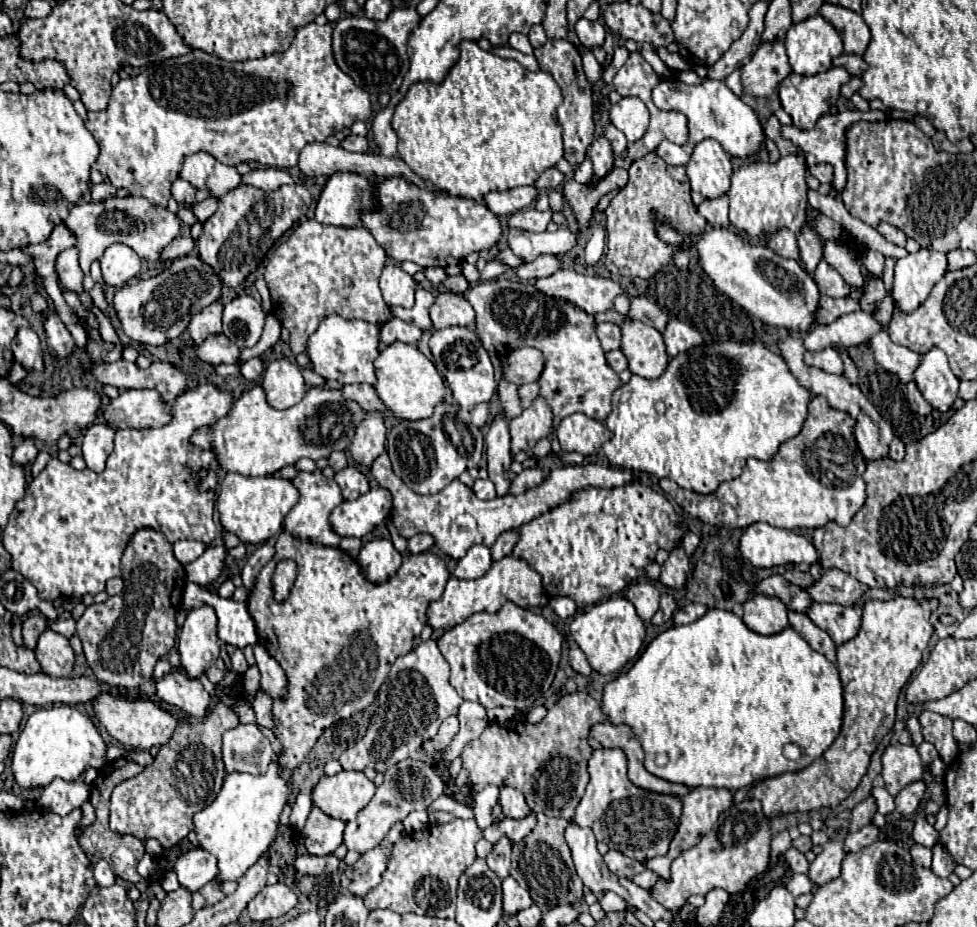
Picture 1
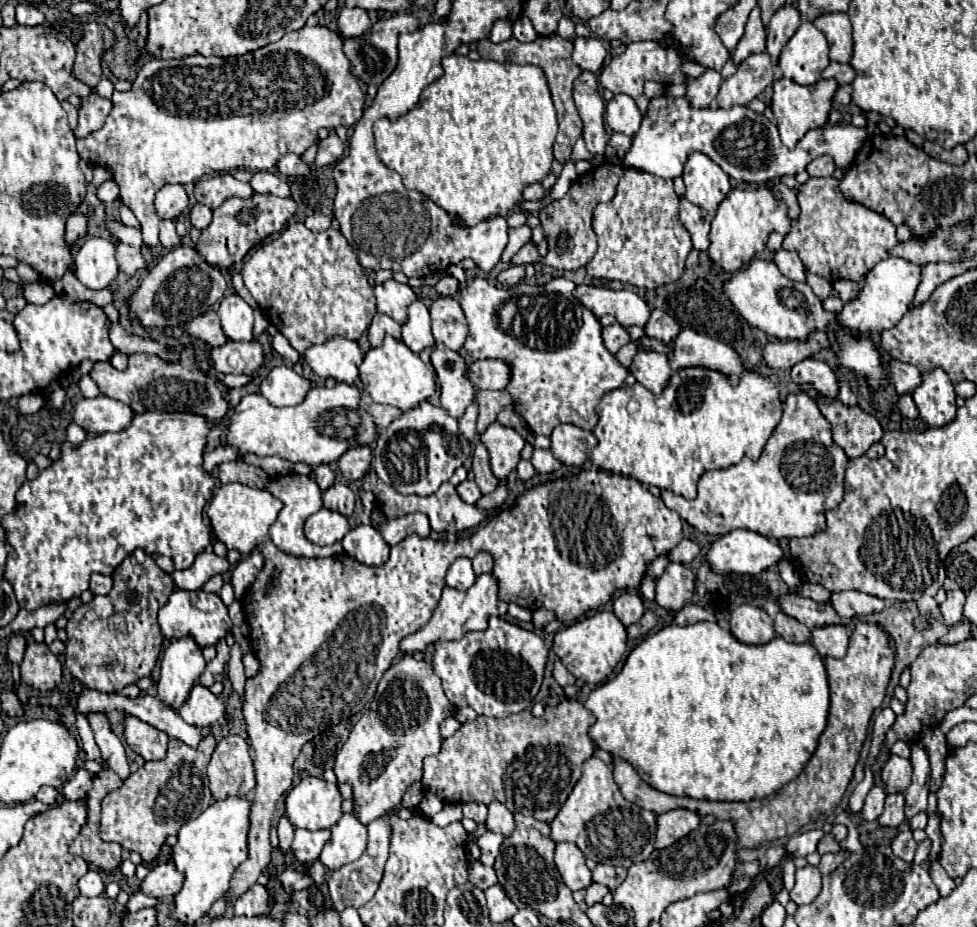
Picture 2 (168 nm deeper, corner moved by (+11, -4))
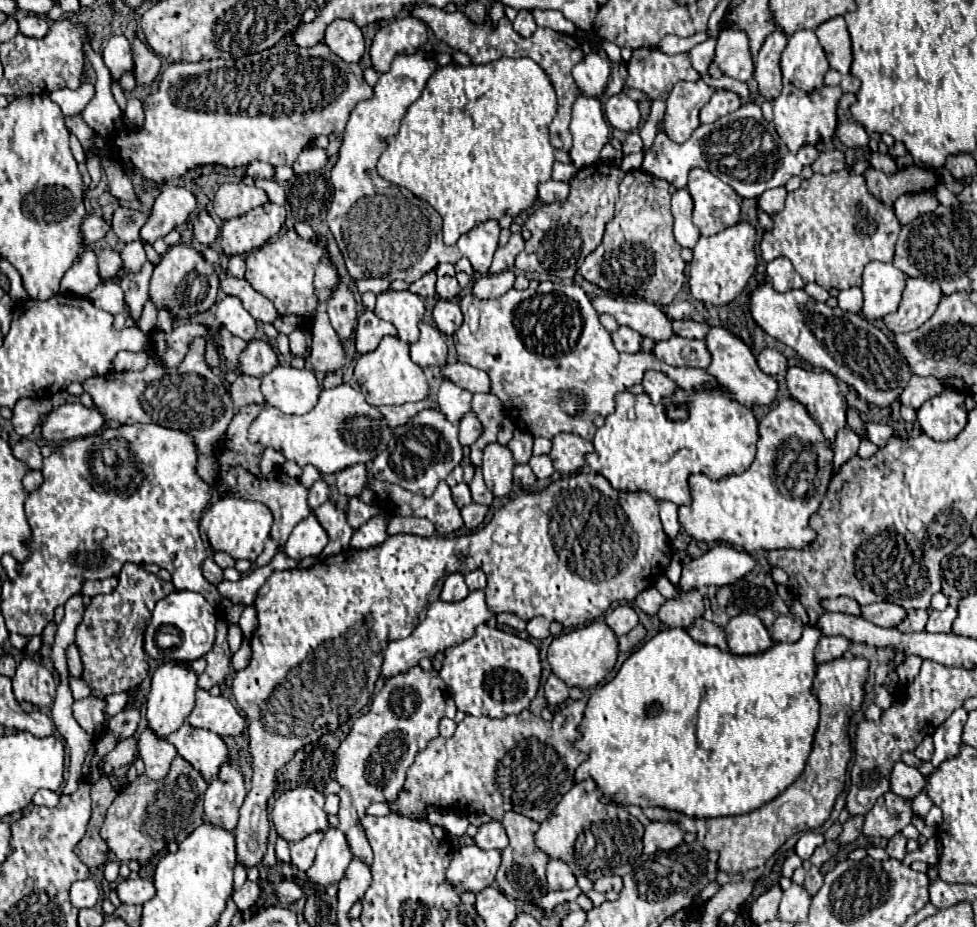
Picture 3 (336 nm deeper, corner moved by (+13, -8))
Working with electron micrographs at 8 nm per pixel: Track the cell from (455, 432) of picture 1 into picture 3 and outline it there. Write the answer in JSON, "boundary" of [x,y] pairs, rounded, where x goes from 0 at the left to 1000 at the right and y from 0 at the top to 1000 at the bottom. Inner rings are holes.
{"boundary":[[[432,442],[414,460],[401,464],[397,483],[389,488],[381,498],[381,511],[387,518],[411,524],[418,531],[442,535],[448,520],[456,518],[459,511],[471,501],[471,496],[473,481],[469,477],[467,457],[459,455],[450,442]]]}

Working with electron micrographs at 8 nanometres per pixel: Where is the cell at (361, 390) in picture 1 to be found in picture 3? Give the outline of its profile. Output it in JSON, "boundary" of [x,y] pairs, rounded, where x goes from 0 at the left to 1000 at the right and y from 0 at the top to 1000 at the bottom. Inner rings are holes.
{"boundary":[[[430,431],[430,434],[422,434],[422,436],[411,436],[411,438],[391,438],[389,444],[395,451],[399,462],[411,460],[416,457],[424,447],[428,447],[434,440],[442,440],[444,436],[440,431]]]}

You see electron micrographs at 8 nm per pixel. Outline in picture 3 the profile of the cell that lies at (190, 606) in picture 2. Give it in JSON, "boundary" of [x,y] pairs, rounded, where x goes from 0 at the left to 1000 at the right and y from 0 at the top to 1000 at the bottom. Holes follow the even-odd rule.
{"boundary":[[[180,636],[164,647],[156,660],[156,669],[149,675],[149,706],[162,714],[197,714],[215,703],[221,686],[221,656],[209,647],[203,639]]]}

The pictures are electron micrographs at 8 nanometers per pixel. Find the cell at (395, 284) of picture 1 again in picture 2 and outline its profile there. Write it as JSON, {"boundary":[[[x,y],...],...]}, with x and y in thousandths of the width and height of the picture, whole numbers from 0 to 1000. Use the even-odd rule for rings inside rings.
{"boundary":[[[395,302],[389,309],[383,309],[387,337],[403,343],[407,350],[414,350],[418,343],[418,330],[428,324],[426,315],[418,306],[409,306],[403,302]]]}

